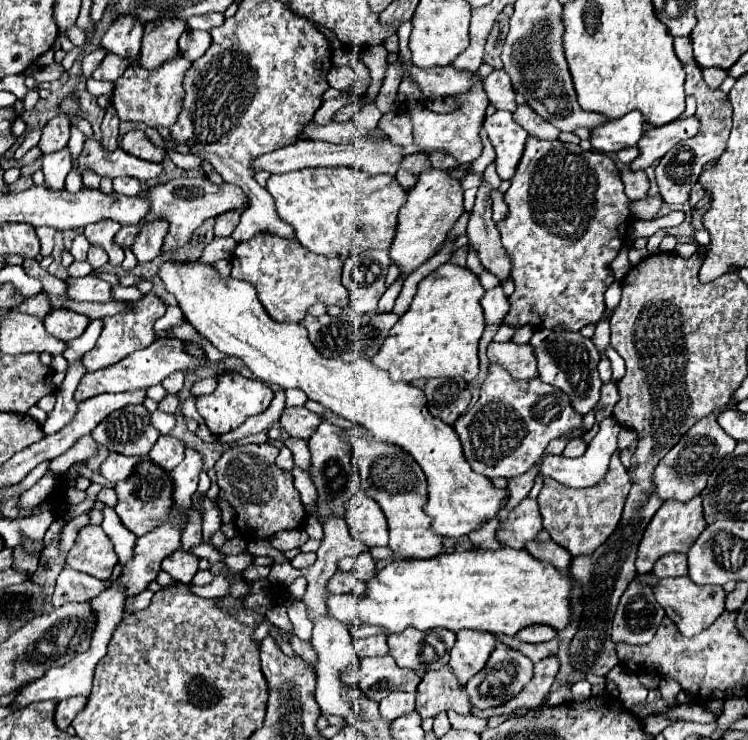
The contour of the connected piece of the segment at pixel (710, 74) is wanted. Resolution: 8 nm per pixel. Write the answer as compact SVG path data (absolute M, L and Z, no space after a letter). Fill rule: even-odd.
M703 68L703 80L709 88L719 88L719 84L727 78L727 70L721 68Z

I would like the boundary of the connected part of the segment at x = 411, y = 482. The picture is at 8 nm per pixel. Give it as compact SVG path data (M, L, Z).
M351 428L341 432L343 440L353 448L353 464L361 480L361 490L381 506L389 522L389 548L395 552L395 556L419 560L441 554L441 536L431 530L431 520L423 512L423 506L427 504L427 480L415 458L395 444L373 440L369 434L353 436Z

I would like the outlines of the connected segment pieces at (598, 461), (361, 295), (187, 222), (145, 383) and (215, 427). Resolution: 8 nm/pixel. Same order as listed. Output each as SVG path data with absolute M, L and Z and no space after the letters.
M605 418L601 422L601 430L597 432L597 436L591 440L591 444L587 446L587 452L579 458L565 458L565 456L545 456L543 464L541 464L541 476L549 476L569 488L591 488L595 484L599 484L605 478L605 472L609 468L609 460L613 456L613 452L617 450L617 436L619 436L621 426L617 424L615 418Z
M367 250L361 254L351 254L345 260L341 282L349 290L349 306L359 314L377 308L379 298L385 292L385 276L389 268L387 250Z
M183 176L183 178L167 182L167 184L153 186L153 188L145 186L143 192L147 192L147 196L151 200L151 210L141 220L141 224L147 222L147 220L153 220L153 218L167 218L171 226L169 226L169 232L165 236L165 246L169 250L175 250L175 248L187 244L193 230L199 228L207 218L215 218L215 216L231 212L231 210L241 212L241 210L245 210L249 206L249 198L241 192L241 188L237 188L233 184L227 184L227 182L213 184L205 176L201 176L201 178Z
M159 338L149 348L133 352L125 360L121 360L117 364L111 364L109 368L101 368L101 372L87 372L81 378L81 382L75 390L75 400L83 402L87 398L93 398L93 396L99 396L99 394L105 394L105 392L127 392L127 390L149 388L149 386L161 384L163 378L167 378L175 370L187 372L187 370L197 370L205 364L205 360L197 360L197 358L185 354L183 348L185 346L183 346L181 340L173 340L173 338L163 340L163 338Z
M221 372L217 374L217 388L213 394L209 396L199 396L197 398L197 412L201 414L205 426L221 436L221 434L227 434L235 428L239 428L249 416L255 416L255 414L261 414L269 408L273 400L273 390L261 382L261 380L251 380L251 378L245 378L237 372Z

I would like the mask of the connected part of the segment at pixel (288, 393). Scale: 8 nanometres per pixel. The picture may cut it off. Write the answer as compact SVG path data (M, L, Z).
M285 390L285 406L303 406L307 402L305 392L301 390Z

